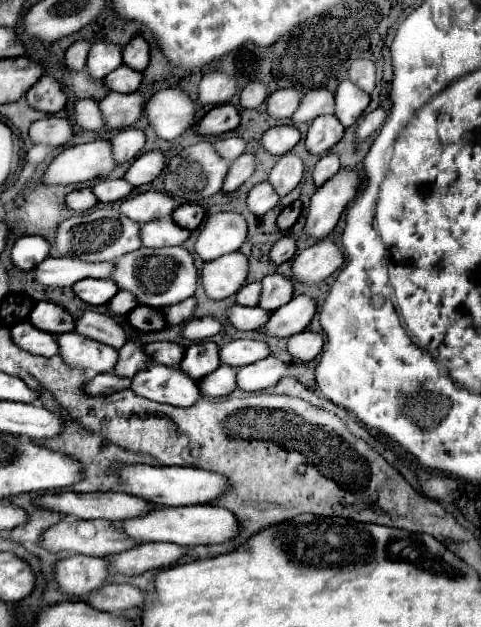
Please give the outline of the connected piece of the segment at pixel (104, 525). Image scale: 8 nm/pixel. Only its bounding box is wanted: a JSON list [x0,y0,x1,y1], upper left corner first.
[43,521,137,557]

